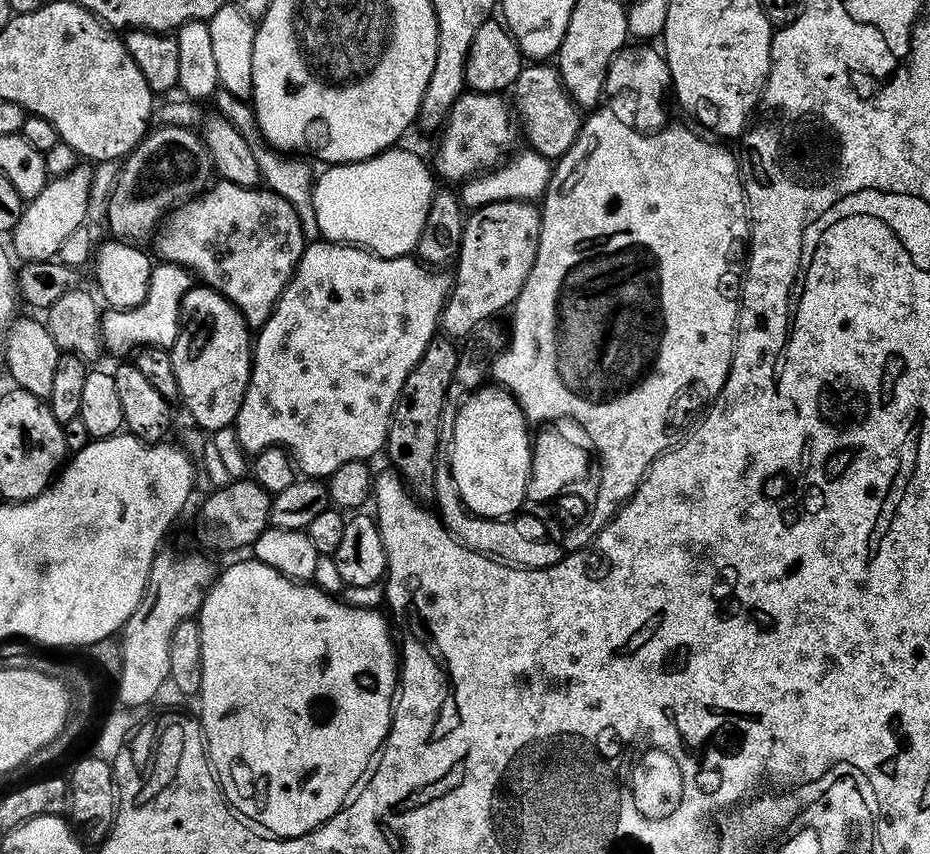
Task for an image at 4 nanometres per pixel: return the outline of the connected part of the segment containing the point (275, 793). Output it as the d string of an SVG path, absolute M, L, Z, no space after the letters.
M247 559L230 565L225 572L221 571L217 575L198 613L202 646L202 682L198 693L200 724L204 727L202 739L208 749L208 761L220 783L220 789L235 811L257 829L273 837L301 836L321 828L348 803L354 789L365 779L370 765L383 748L384 739L392 725L394 697L398 691L398 648L392 645L392 632L388 629L389 621L383 611L355 608L335 595L321 592L311 583L288 580L278 570L266 566L260 560Z

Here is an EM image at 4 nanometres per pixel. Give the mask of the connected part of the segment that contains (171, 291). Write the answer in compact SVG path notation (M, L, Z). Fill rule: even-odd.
M157 263L150 274L146 298L133 308L108 308L100 318L100 334L105 349L112 352L130 352L145 348L171 349L178 338L182 317L182 298L194 287L193 273L179 264Z

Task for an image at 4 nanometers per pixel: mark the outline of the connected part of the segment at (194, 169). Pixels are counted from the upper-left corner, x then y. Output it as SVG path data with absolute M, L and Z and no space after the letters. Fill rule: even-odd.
M178 124L153 127L141 140L139 146L124 157L119 167L120 173L108 198L106 224L113 237L125 242L144 242L140 240L146 239L148 235L151 237L161 227L162 221L169 213L207 192L214 180L212 159L203 139L193 129L181 128Z

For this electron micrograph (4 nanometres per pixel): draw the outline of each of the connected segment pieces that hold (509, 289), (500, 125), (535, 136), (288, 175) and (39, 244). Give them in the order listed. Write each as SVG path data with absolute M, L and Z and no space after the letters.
M492 200L484 204L472 217L463 221L464 232L461 234L460 255L454 261L456 280L451 281L448 300L442 313L442 328L449 337L464 338L474 326L483 320L499 317L503 308L511 309L515 305L518 294L534 266L534 258L538 254L538 238L540 237L540 208L527 200Z
M468 90L458 98L458 102L454 102L439 136L432 160L430 156L430 167L439 179L441 176L444 182L450 182L446 180L468 180L494 167L500 159L503 161L513 151L512 143L516 136L518 140L518 128L514 123L513 109L503 95Z
M525 63L516 83L510 89L510 104L522 125L523 139L524 136L528 139L527 147L531 151L542 154L550 162L555 162L566 154L566 150L570 150L570 146L574 146L580 133L582 112L568 97L560 74L551 63Z
M218 87L212 97L212 103L215 104L215 111L231 125L235 126L242 138L250 146L253 151L254 160L258 165L261 181L263 185L282 198L286 198L288 202L295 208L295 213L298 214L299 221L302 222L302 232L307 243L317 242L321 239L320 231L318 230L317 216L314 214L313 208L313 186L315 184L315 173L312 172L308 163L302 161L305 159L285 156L283 153L277 152L264 139L257 126L256 115L252 111L251 105L242 98L233 95L226 88Z
M77 163L76 169L65 176L49 179L48 185L24 205L24 213L10 233L11 247L21 261L48 262L59 253L62 242L74 230L78 230L87 218L87 202L90 198L93 169L87 163Z

